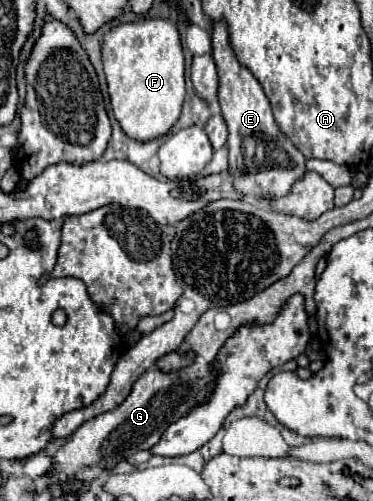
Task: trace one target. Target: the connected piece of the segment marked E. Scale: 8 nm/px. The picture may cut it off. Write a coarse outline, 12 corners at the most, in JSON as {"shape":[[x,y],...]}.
{"shape":[[213,24],[229,170],[243,196],[279,198],[305,156],[277,128],[227,24]]}

